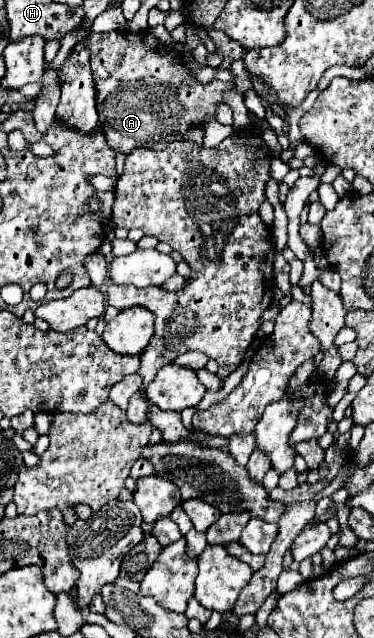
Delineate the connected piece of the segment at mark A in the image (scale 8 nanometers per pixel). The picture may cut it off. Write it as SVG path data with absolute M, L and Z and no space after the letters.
M106 32L106 34L90 34L86 48L90 50L90 66L92 76L96 84L96 108L100 116L100 128L108 138L108 144L116 152L130 154L134 148L152 148L152 150L164 150L170 142L182 140L188 130L194 126L204 126L206 118L216 118L218 104L224 102L224 92L234 90L232 82L220 82L212 80L210 84L202 86L198 84L184 64L174 58L180 56L170 46L156 42L156 38L150 32Z

